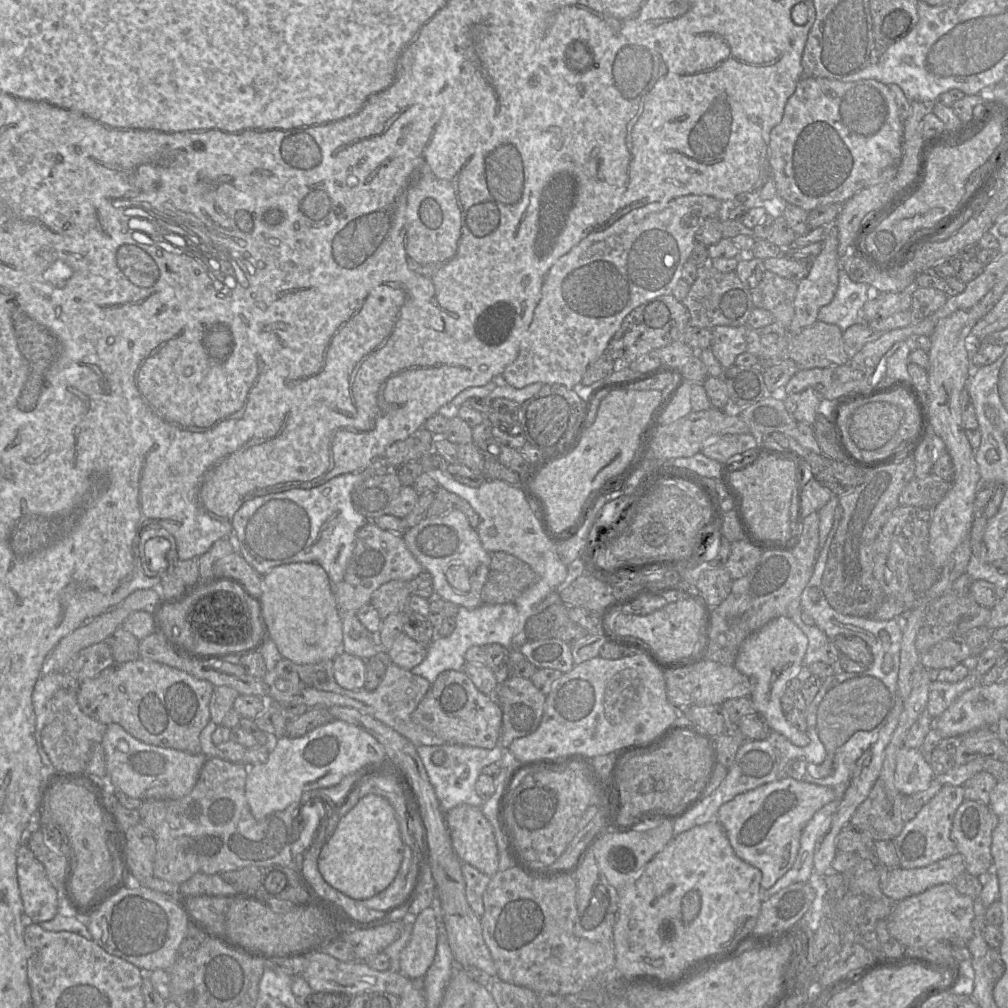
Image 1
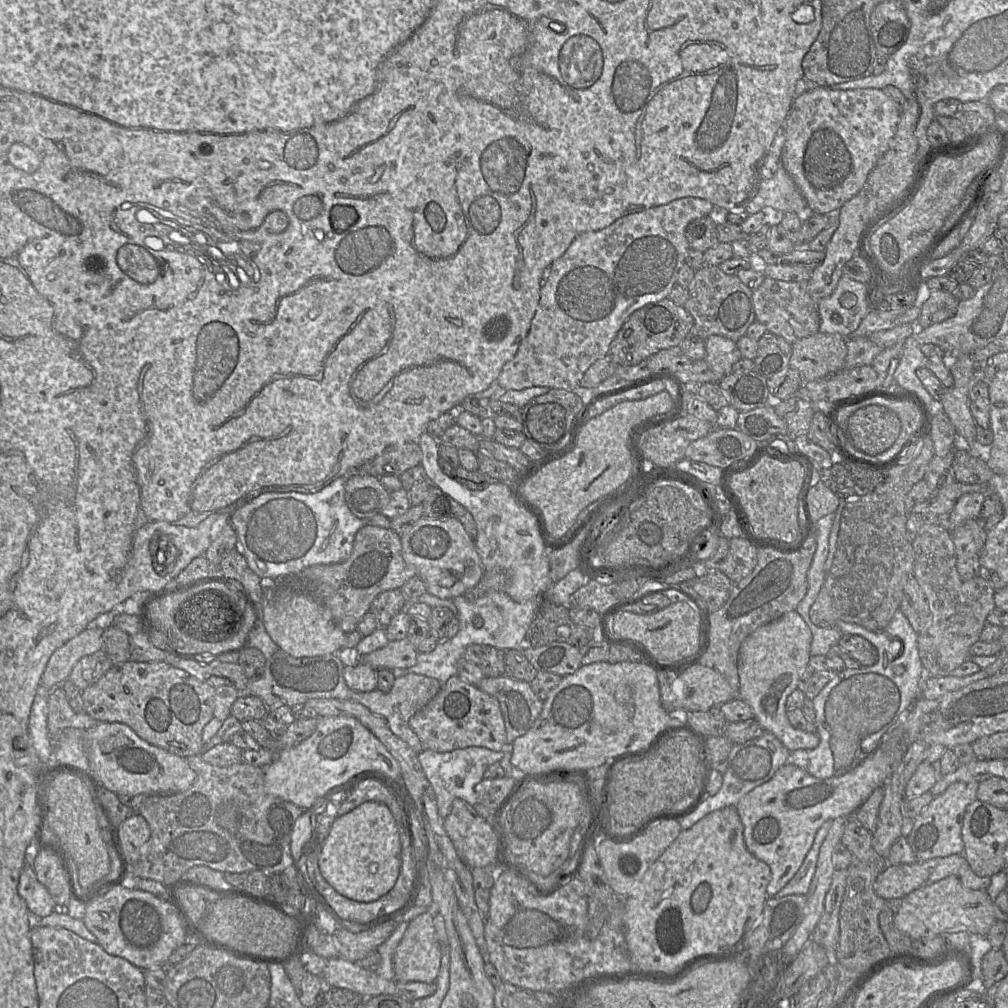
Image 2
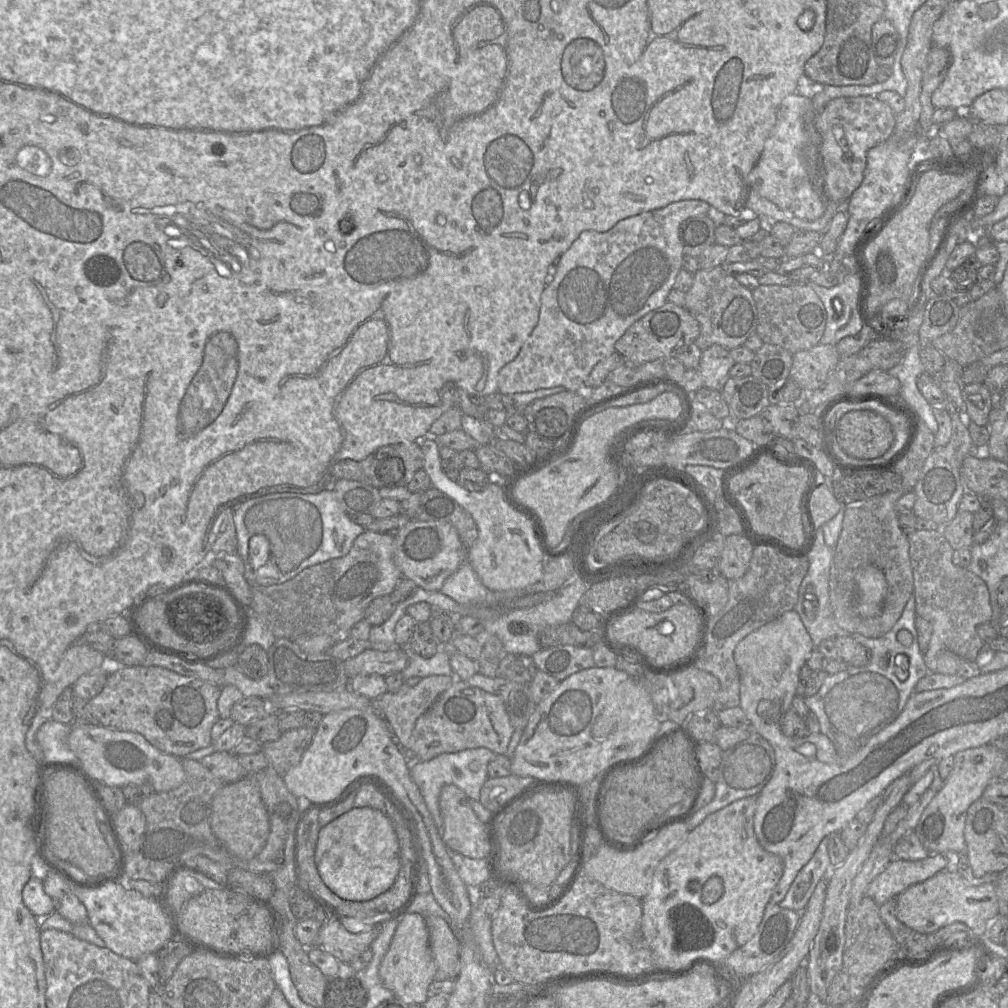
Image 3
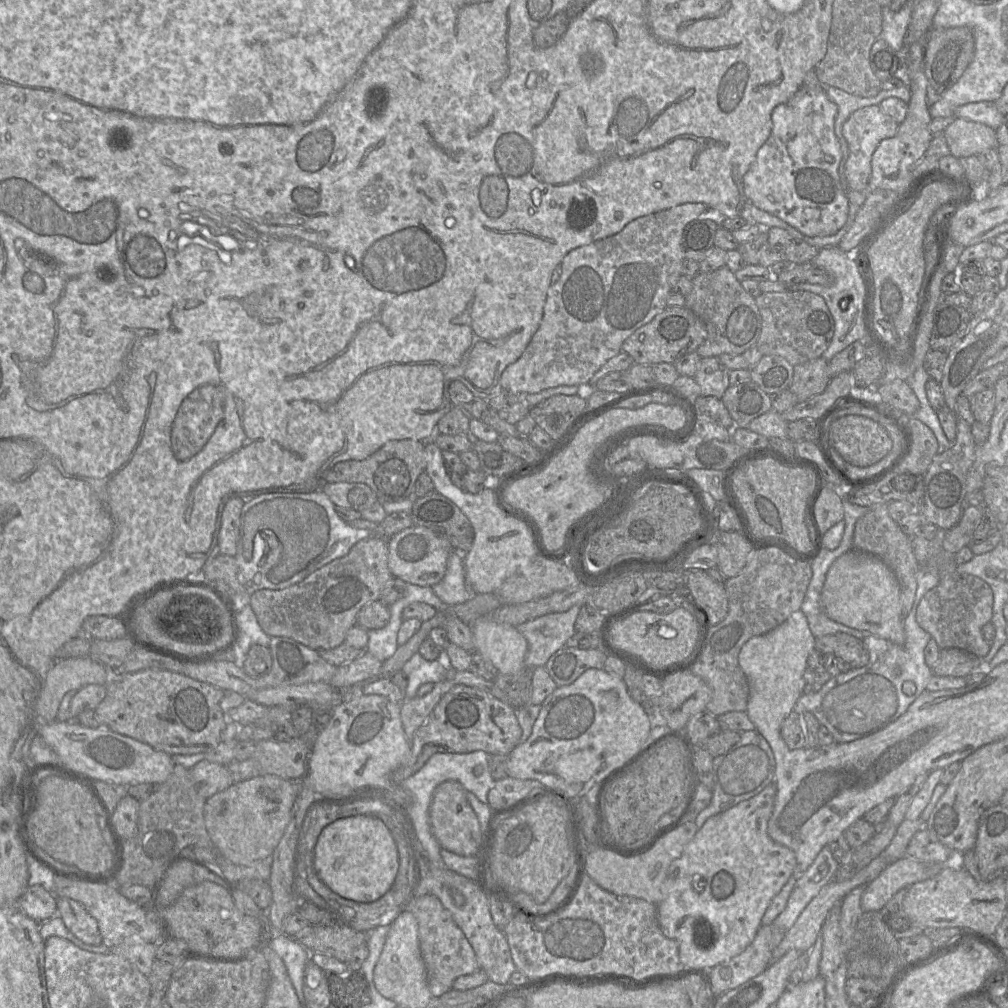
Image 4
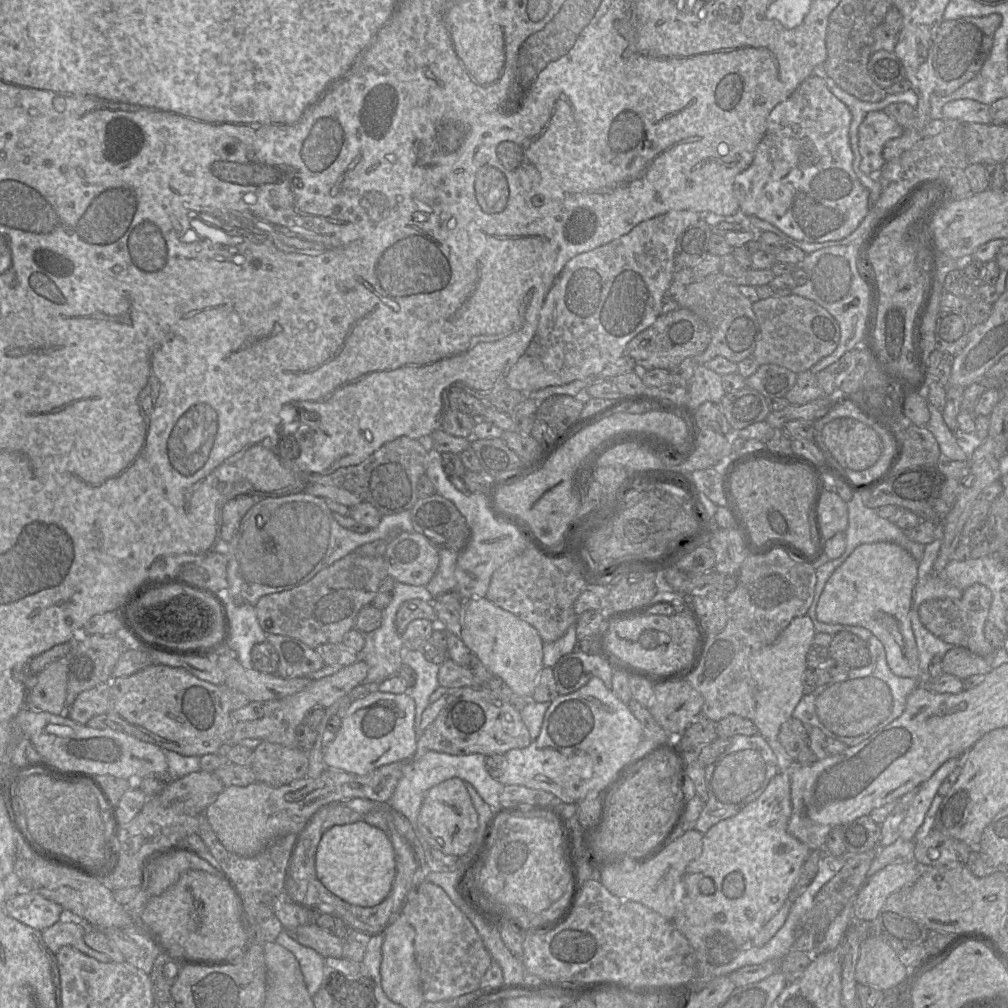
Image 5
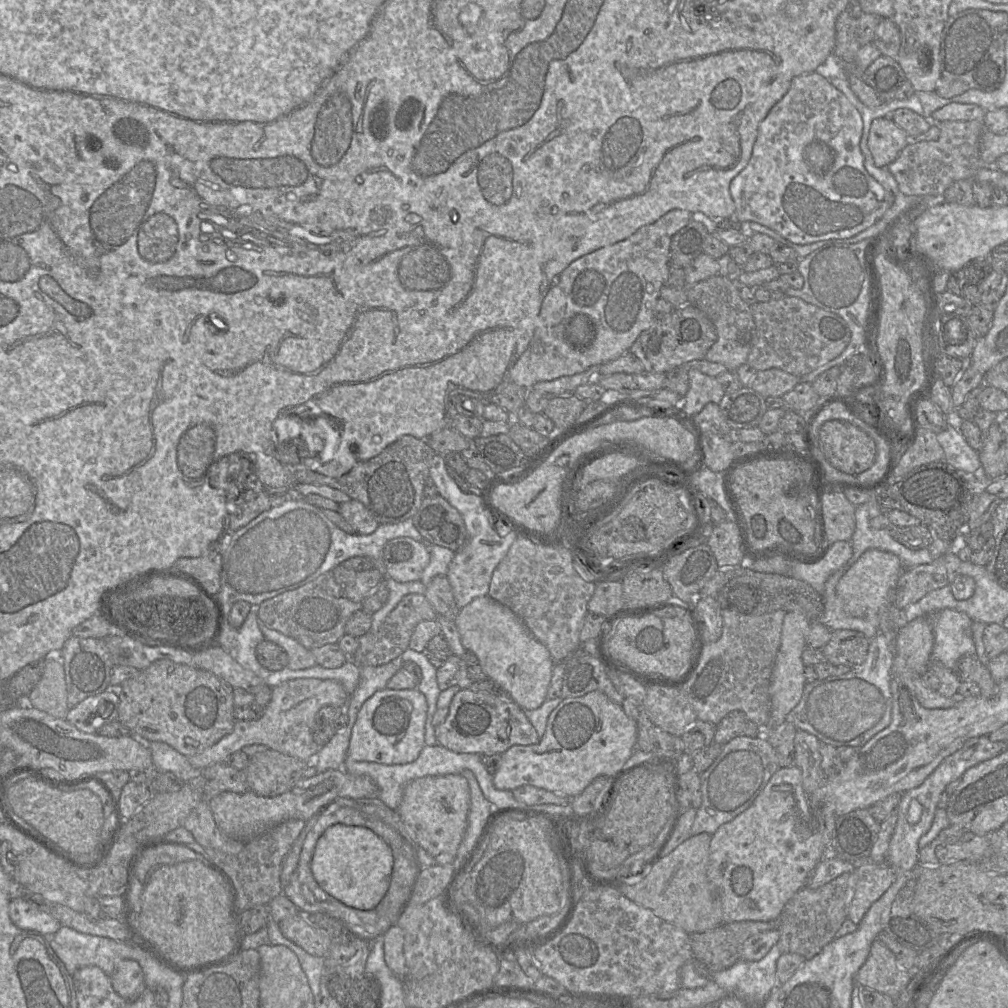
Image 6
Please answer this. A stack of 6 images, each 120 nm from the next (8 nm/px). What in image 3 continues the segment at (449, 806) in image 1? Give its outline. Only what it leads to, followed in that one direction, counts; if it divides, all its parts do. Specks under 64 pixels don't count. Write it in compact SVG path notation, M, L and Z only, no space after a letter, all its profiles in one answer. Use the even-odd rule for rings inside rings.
M481 747L455 753L443 753L429 761L413 761L411 763L411 778L418 786L427 809L429 810L436 827L439 829L440 835L443 827L443 817L439 806L442 788L445 785L453 784L464 791L469 799L479 801L481 788L489 778L488 764L495 755L496 754L491 750ZM474 760L480 762L480 770L477 772L472 772L469 769L469 764Z

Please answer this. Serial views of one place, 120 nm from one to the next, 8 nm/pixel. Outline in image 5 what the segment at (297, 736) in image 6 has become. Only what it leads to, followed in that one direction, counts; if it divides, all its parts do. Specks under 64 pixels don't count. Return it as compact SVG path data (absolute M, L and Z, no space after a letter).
M359 660L354 664L342 667L335 674L312 681L300 692L281 699L264 702L264 714L261 718L234 723L232 736L228 744L238 744L244 739L259 739L288 748L297 748L296 729L302 724L305 715L314 707L327 708L331 706L337 700L347 695L356 686L363 683L367 674L367 664Z

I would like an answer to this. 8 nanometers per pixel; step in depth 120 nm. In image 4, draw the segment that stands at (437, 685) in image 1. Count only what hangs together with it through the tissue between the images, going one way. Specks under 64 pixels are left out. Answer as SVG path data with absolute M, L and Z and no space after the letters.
M465 685L452 687L435 706L426 722L411 740L409 758L390 774L391 781L401 785L418 772L435 753L471 753L484 751L489 755L509 755L519 744L522 729L516 709L492 695Z

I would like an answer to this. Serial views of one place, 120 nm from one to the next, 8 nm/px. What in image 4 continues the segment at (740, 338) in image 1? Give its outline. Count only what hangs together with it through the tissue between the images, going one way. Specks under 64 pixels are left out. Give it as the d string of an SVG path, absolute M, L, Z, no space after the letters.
M718 357L701 358L694 376L700 387L701 396L721 399L729 384L729 370Z

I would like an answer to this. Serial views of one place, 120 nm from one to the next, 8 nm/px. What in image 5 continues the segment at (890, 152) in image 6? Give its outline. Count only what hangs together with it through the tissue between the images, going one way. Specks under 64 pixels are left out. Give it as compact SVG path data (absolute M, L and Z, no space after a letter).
M883 110L867 113L858 129L861 171L865 174L879 172L886 163L882 155L885 144L900 137L903 131L904 129Z

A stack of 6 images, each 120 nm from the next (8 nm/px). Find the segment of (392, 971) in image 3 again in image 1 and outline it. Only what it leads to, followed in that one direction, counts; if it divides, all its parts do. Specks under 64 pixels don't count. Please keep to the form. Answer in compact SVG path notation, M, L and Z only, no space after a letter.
M432 907L415 917L409 942L400 953L400 973L421 981L431 966L437 948L438 923Z

